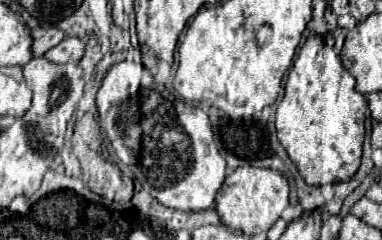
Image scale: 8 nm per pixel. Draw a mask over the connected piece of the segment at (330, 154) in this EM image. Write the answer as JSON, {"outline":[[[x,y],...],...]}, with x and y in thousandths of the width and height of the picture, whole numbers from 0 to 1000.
{"outline":[[[809,154],[767,263],[746,346],[741,421],[725,446],[725,571],[804,771],[846,779],[861,763],[914,754],[935,721],[955,579],[955,471],[955,404],[929,371],[929,329],[893,271],[887,229],[872,196],[856,196],[846,163]]]}

